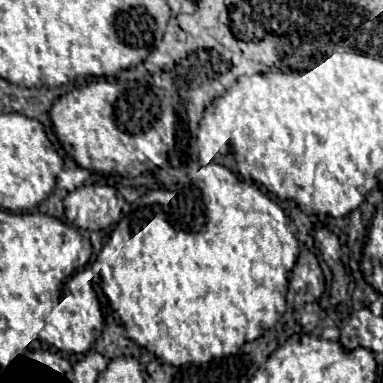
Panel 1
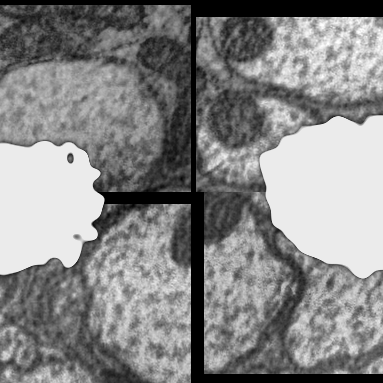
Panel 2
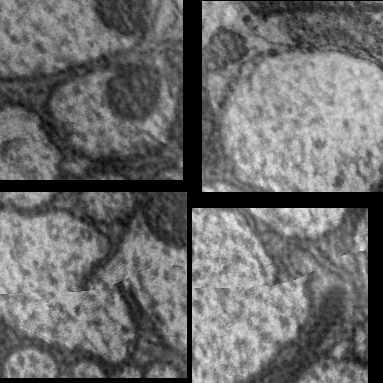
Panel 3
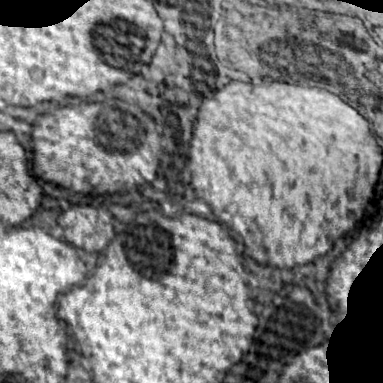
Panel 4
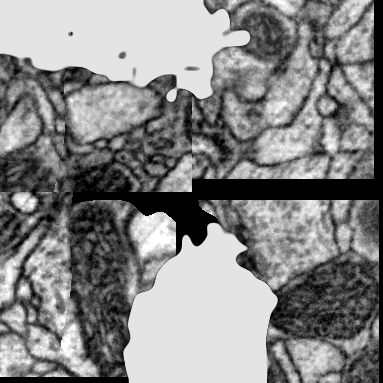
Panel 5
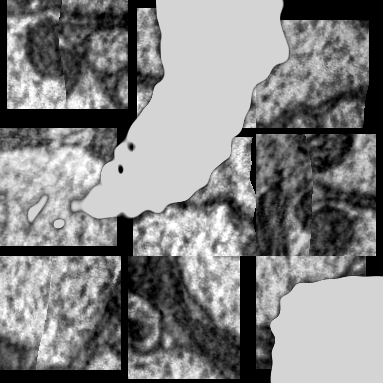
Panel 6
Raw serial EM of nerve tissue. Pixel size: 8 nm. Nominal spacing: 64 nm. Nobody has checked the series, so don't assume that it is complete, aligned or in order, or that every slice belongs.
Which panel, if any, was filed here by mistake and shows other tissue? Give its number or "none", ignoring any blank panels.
5

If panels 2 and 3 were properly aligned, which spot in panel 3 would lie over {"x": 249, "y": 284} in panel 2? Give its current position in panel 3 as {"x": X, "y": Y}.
{"x": 169, "y": 280}

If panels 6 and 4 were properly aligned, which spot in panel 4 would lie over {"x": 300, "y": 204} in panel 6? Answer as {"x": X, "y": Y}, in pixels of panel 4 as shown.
{"x": 140, "y": 126}

